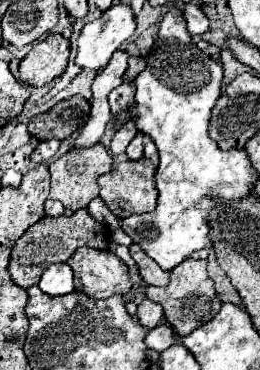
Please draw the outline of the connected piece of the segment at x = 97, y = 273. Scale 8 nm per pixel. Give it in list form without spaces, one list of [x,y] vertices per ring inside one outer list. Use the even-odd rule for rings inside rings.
[[[80,247],[68,259],[68,265],[74,271],[76,291],[92,299],[106,299],[116,293],[126,295],[132,287],[128,267],[110,251]]]

